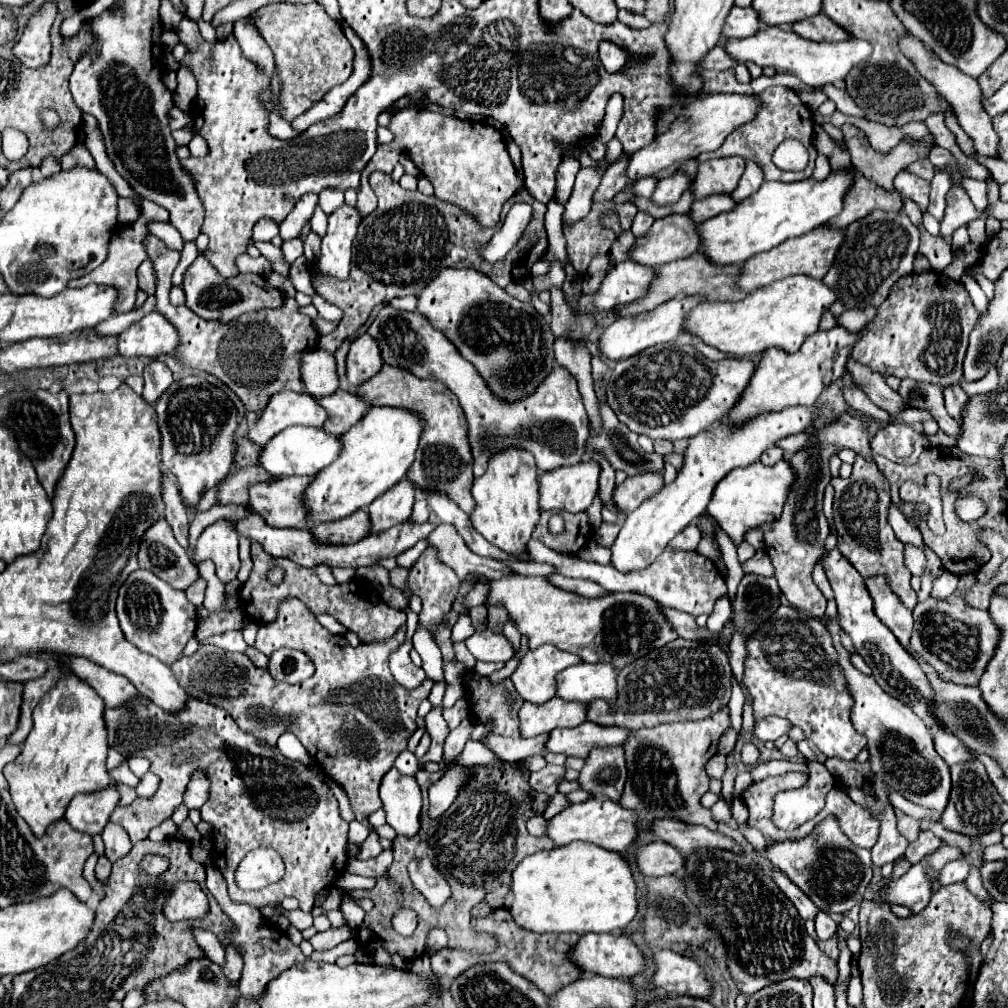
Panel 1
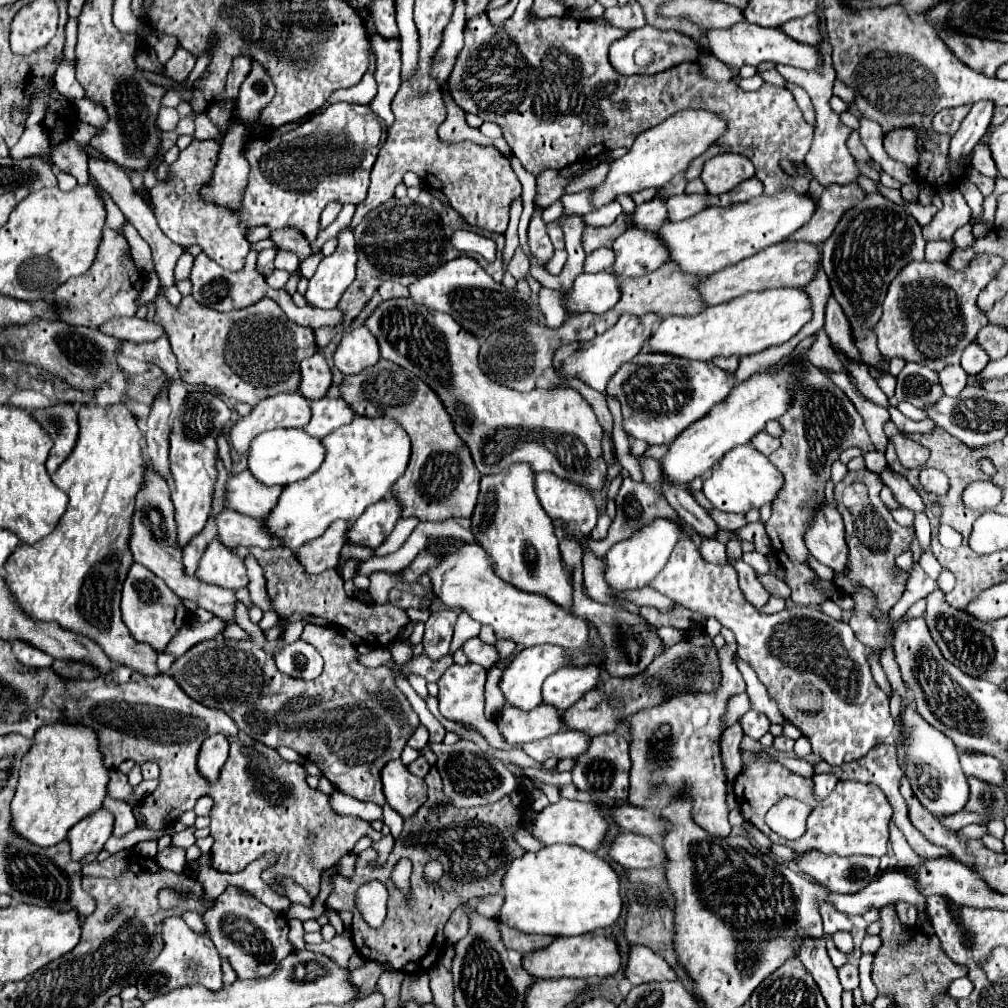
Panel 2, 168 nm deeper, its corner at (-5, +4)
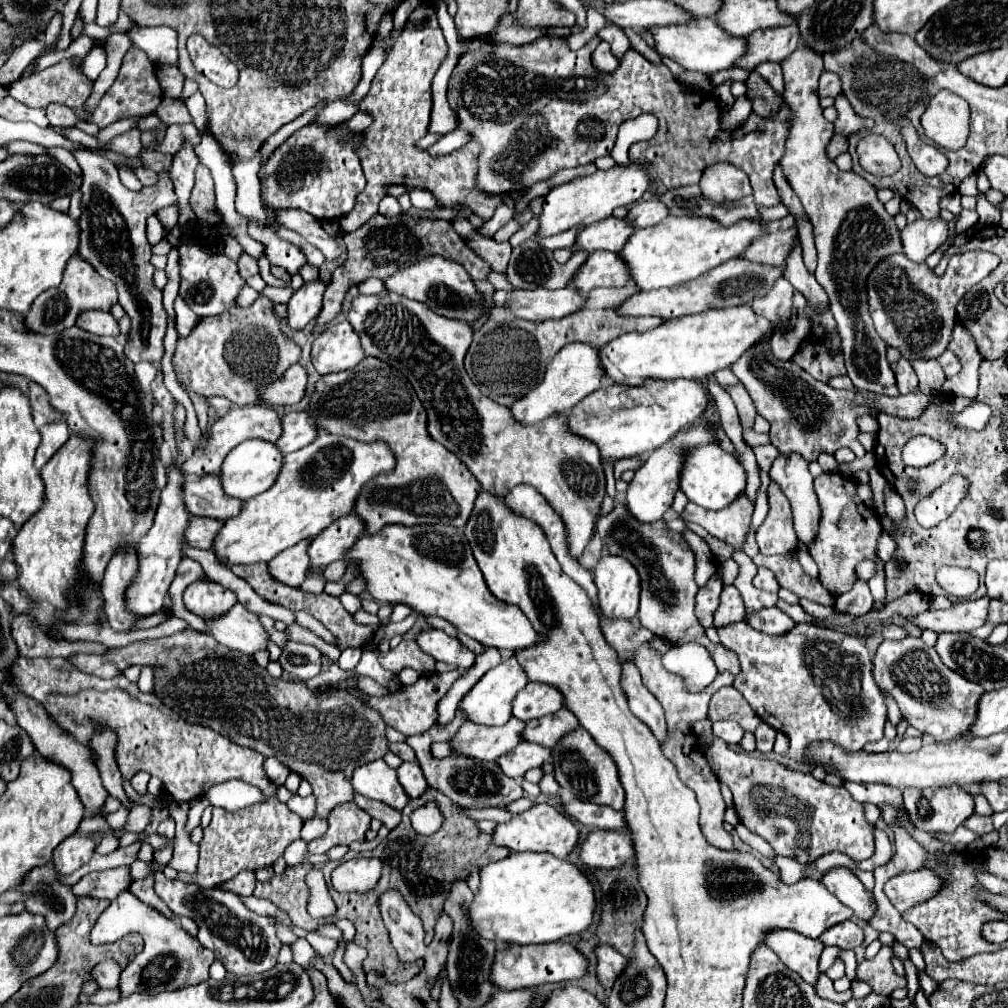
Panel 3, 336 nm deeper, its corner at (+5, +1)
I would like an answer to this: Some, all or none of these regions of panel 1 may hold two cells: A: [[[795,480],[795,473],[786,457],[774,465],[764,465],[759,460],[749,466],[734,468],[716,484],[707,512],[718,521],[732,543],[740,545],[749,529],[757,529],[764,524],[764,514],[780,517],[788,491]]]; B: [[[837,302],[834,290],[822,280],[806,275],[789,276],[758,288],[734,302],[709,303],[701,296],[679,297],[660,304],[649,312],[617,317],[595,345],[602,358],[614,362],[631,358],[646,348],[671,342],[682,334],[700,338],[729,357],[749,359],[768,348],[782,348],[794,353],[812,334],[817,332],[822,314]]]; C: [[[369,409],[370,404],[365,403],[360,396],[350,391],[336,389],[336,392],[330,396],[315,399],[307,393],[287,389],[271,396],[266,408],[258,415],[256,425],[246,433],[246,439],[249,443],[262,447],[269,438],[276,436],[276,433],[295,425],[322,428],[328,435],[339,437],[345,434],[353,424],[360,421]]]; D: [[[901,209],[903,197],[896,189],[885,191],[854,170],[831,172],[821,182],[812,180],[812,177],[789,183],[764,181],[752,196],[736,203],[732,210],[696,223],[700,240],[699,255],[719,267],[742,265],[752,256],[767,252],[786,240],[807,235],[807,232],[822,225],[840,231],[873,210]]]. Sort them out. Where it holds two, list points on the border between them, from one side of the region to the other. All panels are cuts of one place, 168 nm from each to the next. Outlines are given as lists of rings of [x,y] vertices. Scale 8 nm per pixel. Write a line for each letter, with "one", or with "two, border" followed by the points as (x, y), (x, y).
A: one
B: two, border (704, 301), (692, 307), (683, 316), (682, 333)
C: two, border (317, 399), (316, 402), (326, 413), (326, 419), (321, 427)
D: two, border (856, 174), (844, 193), (839, 212), (827, 224)

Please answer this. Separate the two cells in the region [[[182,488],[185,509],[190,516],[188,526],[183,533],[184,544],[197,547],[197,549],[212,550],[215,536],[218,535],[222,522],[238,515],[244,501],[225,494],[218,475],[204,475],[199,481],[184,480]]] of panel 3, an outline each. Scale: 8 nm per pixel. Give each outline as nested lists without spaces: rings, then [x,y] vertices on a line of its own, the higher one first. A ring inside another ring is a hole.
[[[204,475],[199,481],[186,481],[182,484],[183,502],[189,516],[208,517],[225,521],[241,511],[244,501],[225,494],[218,475]]]
[[[190,516],[183,533],[184,544],[197,549],[212,550],[222,522],[208,517]]]

